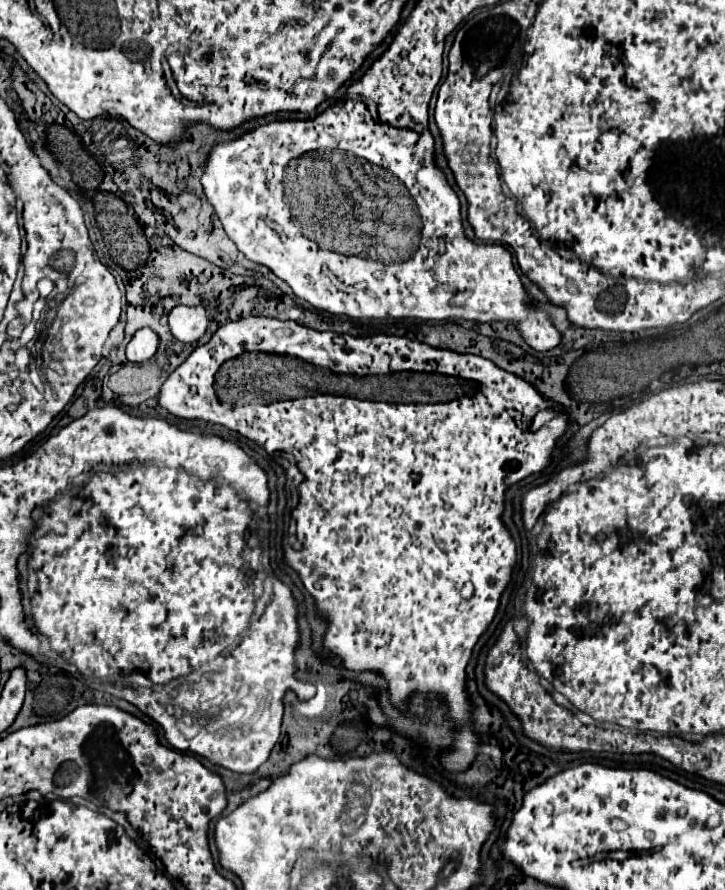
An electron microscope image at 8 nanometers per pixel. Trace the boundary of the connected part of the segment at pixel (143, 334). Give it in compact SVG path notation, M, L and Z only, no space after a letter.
M144 327L142 331L136 331L132 341L128 343L126 357L132 363L146 363L156 353L156 347L158 347L158 335L152 329Z

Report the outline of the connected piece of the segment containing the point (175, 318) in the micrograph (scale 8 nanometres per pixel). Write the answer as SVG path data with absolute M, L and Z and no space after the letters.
M178 305L170 311L168 325L170 325L170 333L180 343L194 343L206 333L208 317L206 317L204 307Z

